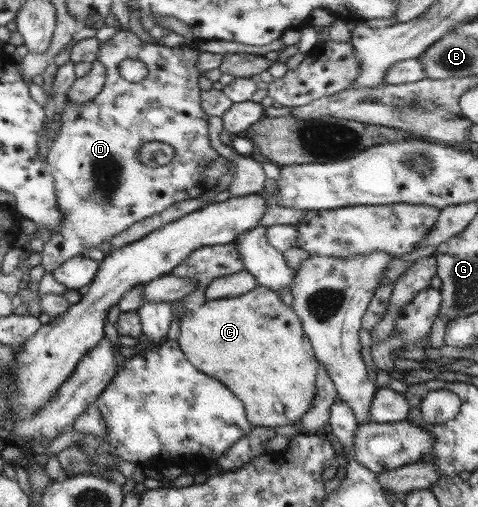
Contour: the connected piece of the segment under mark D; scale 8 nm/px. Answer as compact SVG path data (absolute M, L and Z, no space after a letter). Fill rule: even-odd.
M120 28L108 40L102 41L100 47L104 50L103 59L107 72L104 85L100 88L100 92L98 92L91 101L86 101L85 103L72 103L67 101L65 103L62 116L60 116L60 122L62 124L60 124L56 136L50 140L50 145L47 145L47 155L44 160L49 167L50 175L53 177L56 207L58 207L58 211L60 211L62 218L60 218L60 226L50 234L48 241L46 241L46 243L42 245L41 250L38 251L41 259L40 265L42 266L44 273L52 273L54 269L59 265L62 265L64 261L71 257L86 254L86 250L90 249L90 247L98 247L106 237L112 238L114 235L118 235L120 231L128 229L128 227L130 227L132 223L136 223L136 221L146 219L146 217L150 217L151 215L154 215L154 213L159 214L160 211L164 211L166 207L170 207L170 205L178 203L178 201L194 199L195 197L202 195L202 193L208 191L211 187L214 187L218 179L220 179L224 173L228 173L226 158L220 156L208 142L208 134L206 132L206 129L208 129L207 119L199 105L199 94L201 91L198 85L198 78L201 74L200 71L196 69L196 58L198 58L196 50L186 45L180 45L178 47L162 47L162 45L156 43L150 44L142 42L134 33L130 32L129 29ZM124 59L138 59L140 63L144 63L144 65L146 65L146 71L148 71L146 72L144 79L136 83L130 83L124 80L124 78L120 76L120 73L118 73L118 70L116 70L118 63L124 61ZM150 141L158 141L172 146L172 148L174 148L174 157L172 157L166 165L154 168L144 166L144 164L136 158L136 151L138 151L140 145L150 143Z

